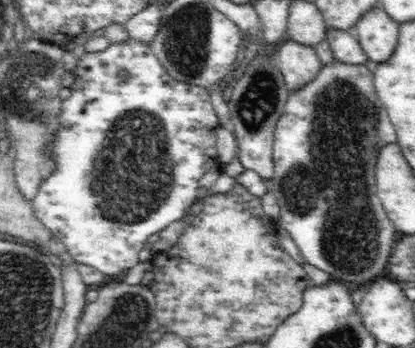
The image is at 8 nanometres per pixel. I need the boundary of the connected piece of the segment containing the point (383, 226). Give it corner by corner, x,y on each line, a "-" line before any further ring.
334,59
330,63
323,65
318,71
318,75
310,83
304,87
298,87
296,91
289,91
284,112
280,115
275,127
273,147
274,175
271,177
270,183
268,183
268,191
274,192
277,203
280,206
280,217
276,225
282,225
282,227
286,228
290,235
294,237
296,244
298,244
299,253
302,253
302,257
306,258
310,265
324,270
329,277
338,278
338,281
352,281
352,285
353,283
364,283
364,281
376,277
384,269
384,265
387,265
388,258
393,250
394,241
396,241
396,226
394,223
390,223
390,217
386,215
386,211
382,211
382,205
380,205
380,201
376,197
374,169
376,167
378,150
382,146
396,141
397,135
394,125
386,114
382,102
376,96
373,71
370,71
365,63
355,65
354,63
343,63
339,59

